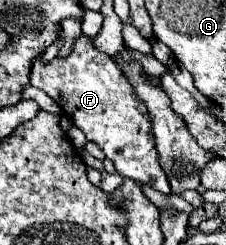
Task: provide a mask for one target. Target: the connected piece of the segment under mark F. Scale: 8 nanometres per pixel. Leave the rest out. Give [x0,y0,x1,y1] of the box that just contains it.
[30,36,170,196]

